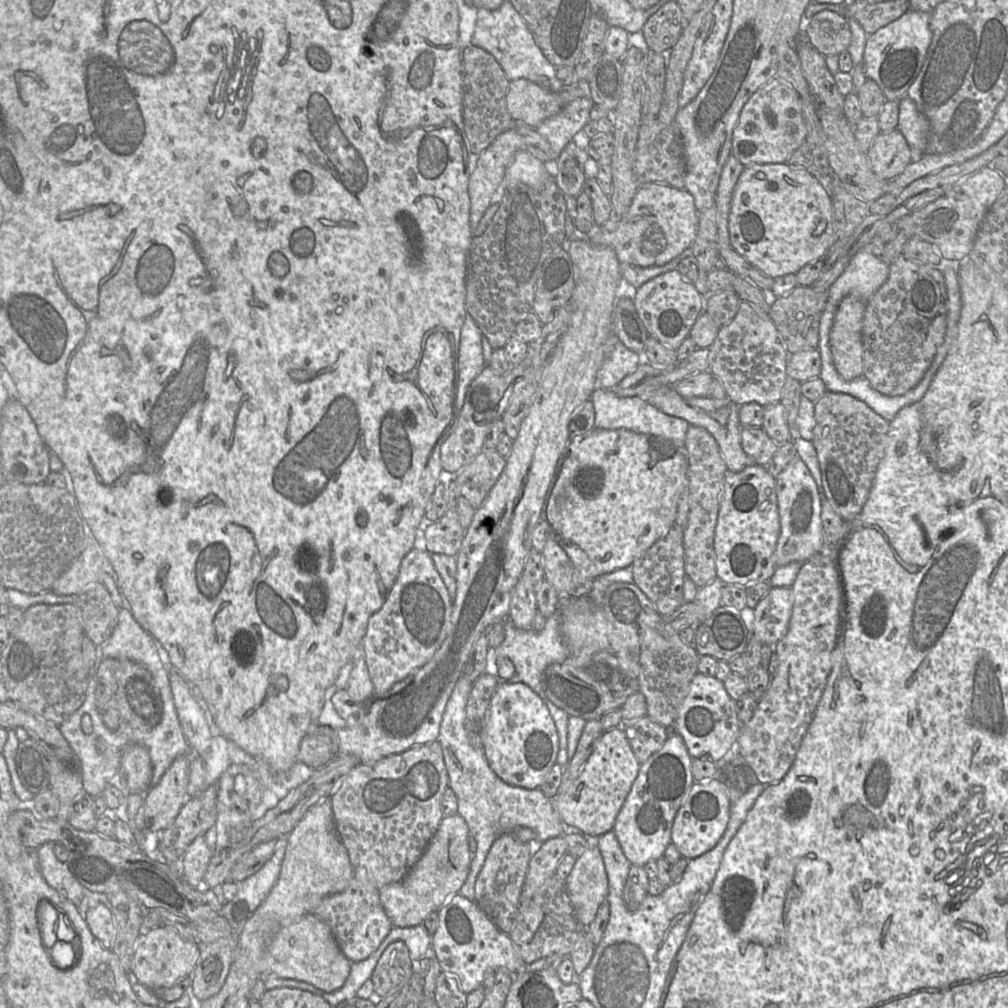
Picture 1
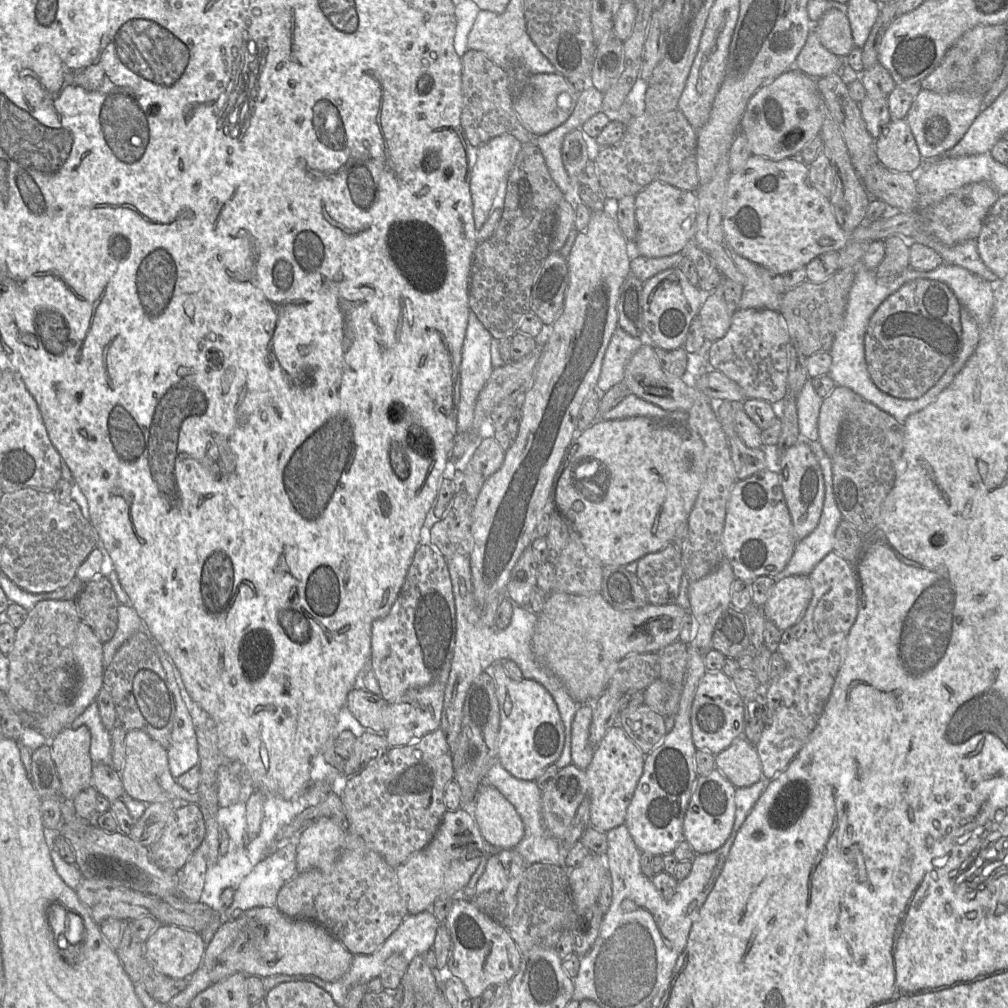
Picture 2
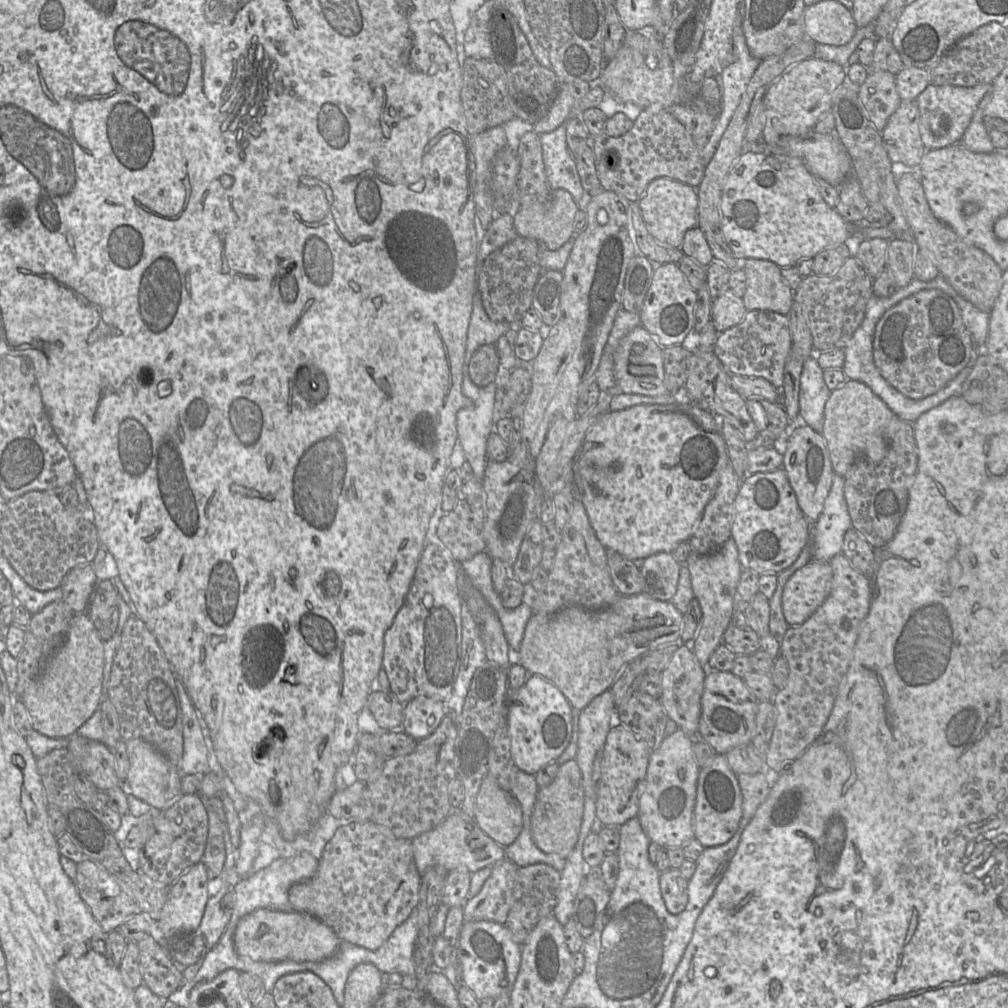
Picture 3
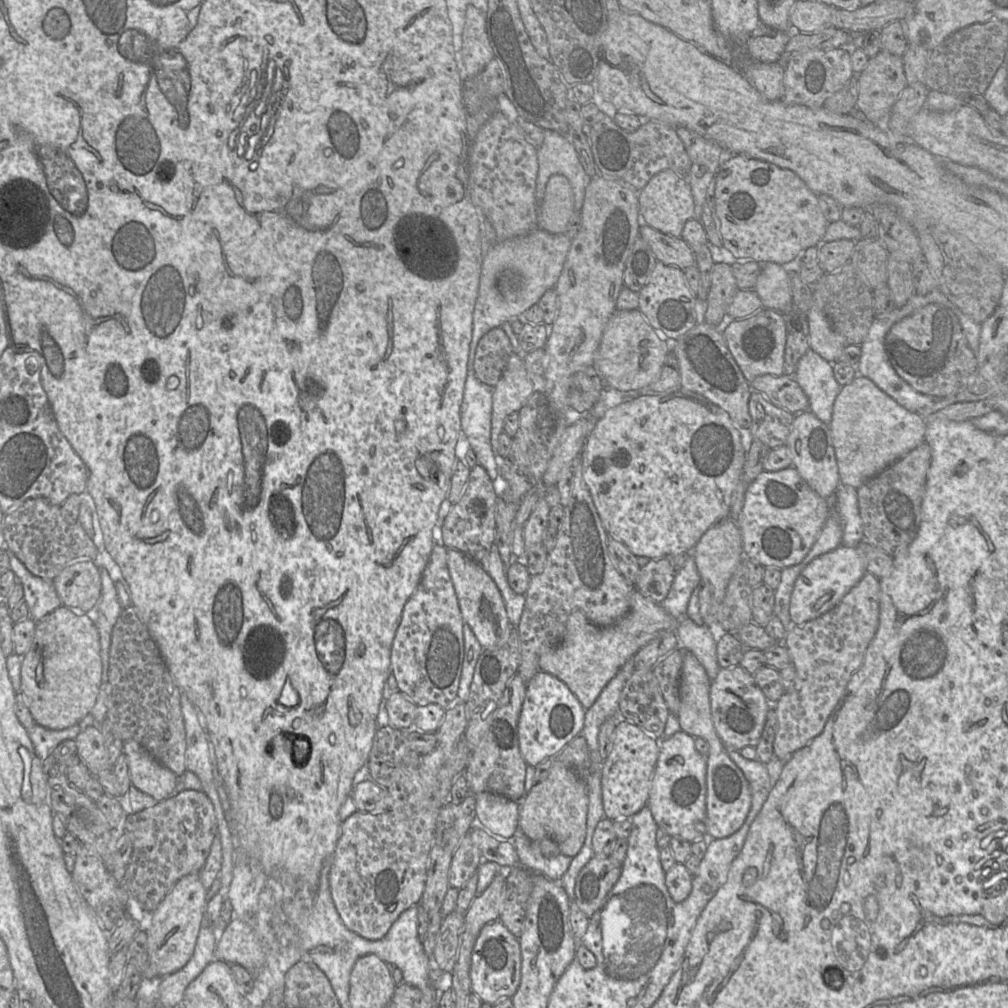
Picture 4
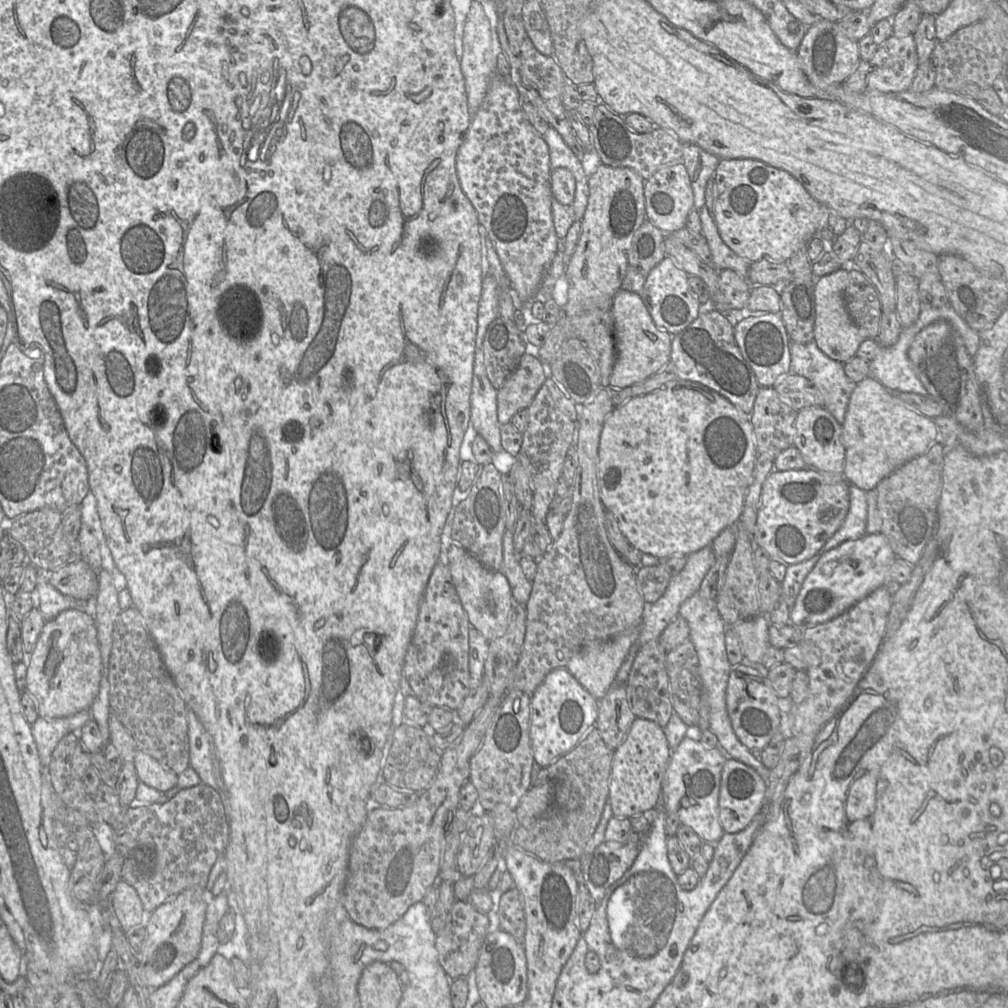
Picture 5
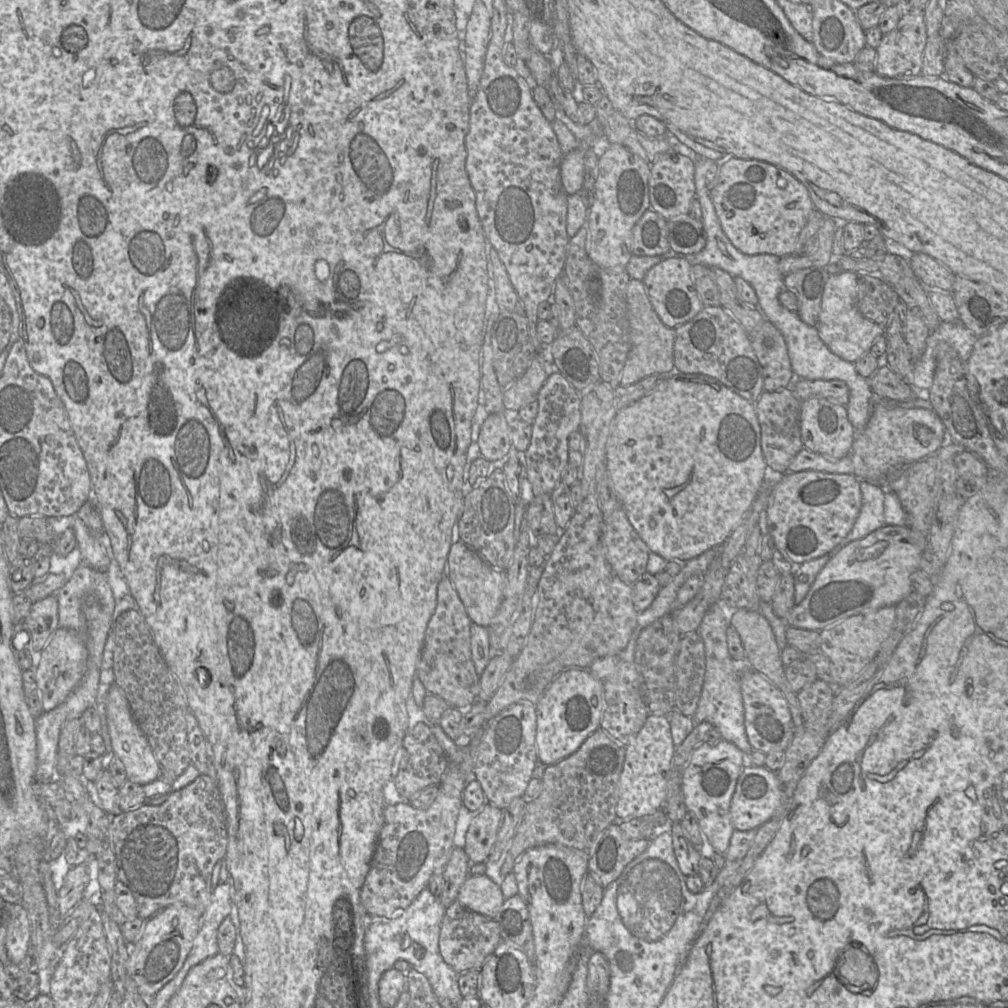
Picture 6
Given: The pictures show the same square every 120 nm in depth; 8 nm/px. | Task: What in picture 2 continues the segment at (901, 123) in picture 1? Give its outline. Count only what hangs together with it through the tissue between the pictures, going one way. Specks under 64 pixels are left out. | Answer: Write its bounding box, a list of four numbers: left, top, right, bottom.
[905,89,985,159]

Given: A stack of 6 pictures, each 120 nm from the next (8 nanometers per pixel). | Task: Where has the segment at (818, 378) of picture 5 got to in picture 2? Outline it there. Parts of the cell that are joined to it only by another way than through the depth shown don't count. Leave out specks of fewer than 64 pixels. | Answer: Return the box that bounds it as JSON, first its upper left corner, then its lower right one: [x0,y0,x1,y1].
[796,378,823,441]

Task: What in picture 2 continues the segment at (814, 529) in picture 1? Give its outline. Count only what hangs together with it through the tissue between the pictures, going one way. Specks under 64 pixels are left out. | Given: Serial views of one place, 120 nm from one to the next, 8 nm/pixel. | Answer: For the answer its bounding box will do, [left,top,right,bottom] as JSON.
[776,440,825,542]

